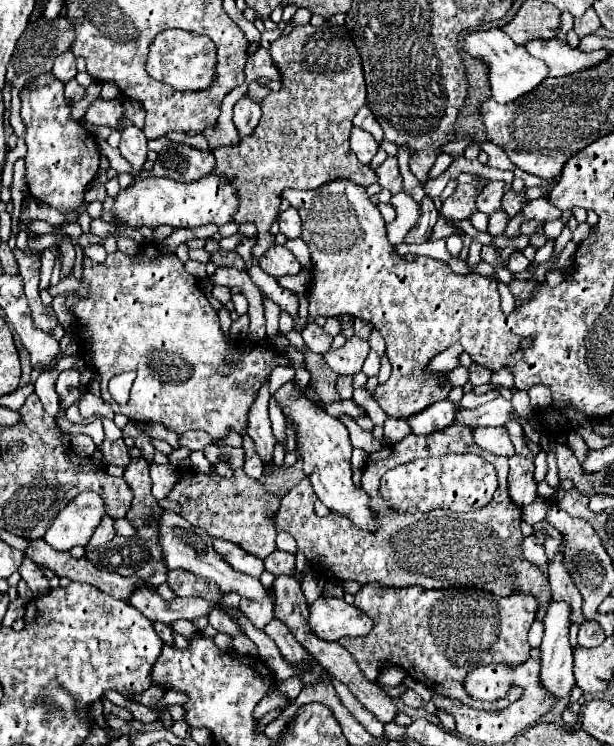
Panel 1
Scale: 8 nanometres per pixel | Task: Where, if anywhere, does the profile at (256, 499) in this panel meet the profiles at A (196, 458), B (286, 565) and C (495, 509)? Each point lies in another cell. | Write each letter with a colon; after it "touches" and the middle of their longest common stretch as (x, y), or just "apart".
A: touches (201, 472)
B: touches (269, 554)
C: touches (276, 515)

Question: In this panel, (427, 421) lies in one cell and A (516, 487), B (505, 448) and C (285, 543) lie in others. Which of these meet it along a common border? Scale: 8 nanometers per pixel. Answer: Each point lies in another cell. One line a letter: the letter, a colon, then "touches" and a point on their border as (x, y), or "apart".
A: apart
B: apart
C: apart

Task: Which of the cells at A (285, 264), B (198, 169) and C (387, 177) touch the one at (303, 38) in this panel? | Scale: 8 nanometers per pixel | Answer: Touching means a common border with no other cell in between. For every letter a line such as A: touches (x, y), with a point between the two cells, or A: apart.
A: touches (266, 249)
B: touches (214, 160)
C: touches (376, 176)

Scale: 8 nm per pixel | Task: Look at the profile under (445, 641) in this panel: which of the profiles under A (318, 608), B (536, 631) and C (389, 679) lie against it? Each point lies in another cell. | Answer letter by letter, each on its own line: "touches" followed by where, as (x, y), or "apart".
A: touches (368, 616)
B: touches (527, 634)
C: touches (390, 665)

